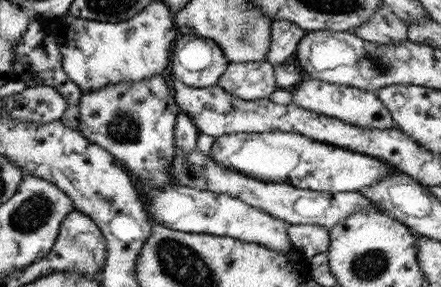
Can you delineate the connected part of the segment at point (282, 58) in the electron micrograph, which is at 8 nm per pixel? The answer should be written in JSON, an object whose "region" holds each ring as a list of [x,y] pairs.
{"region":[[[277,19],[271,23],[270,45],[266,54],[266,61],[272,65],[288,62],[293,56],[299,39],[306,33],[295,23]]]}

